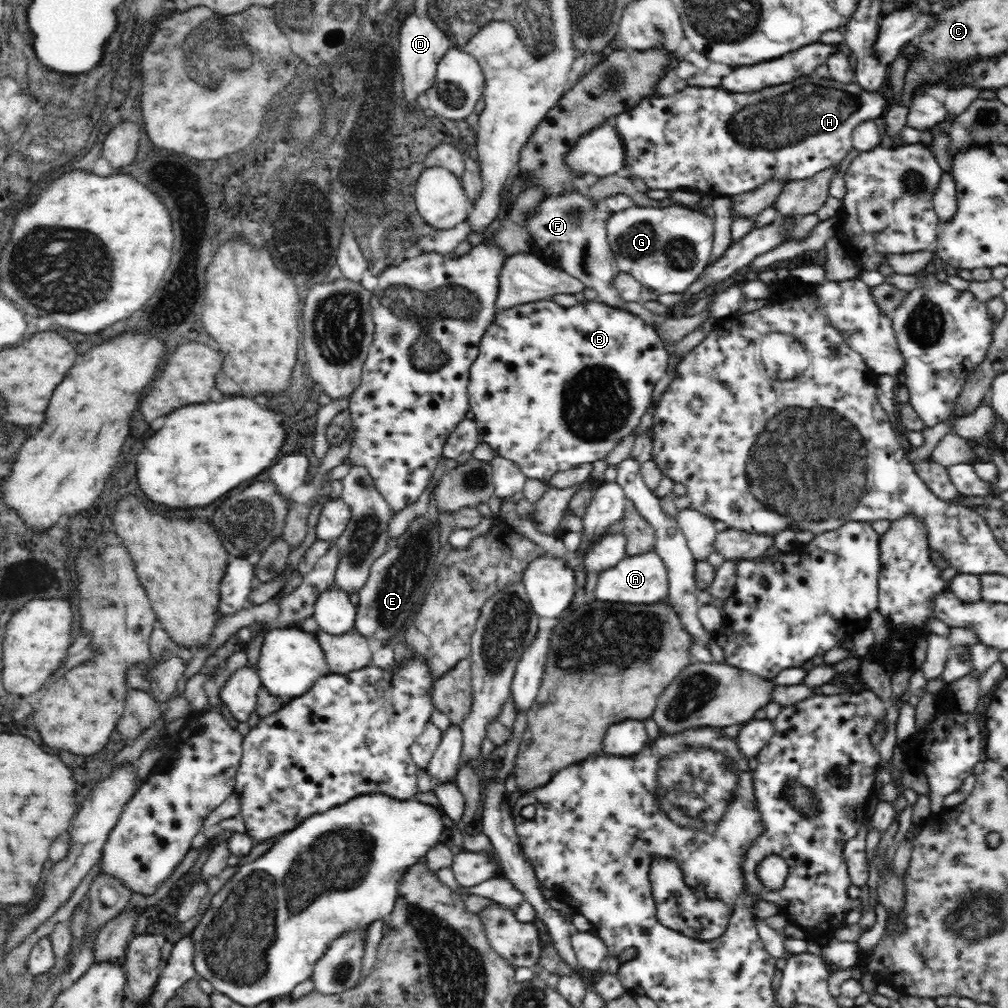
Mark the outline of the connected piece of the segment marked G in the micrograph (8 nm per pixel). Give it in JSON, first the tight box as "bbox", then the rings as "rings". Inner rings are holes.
{"bbox":[608,205,713,294],"rings":[[[632,205],[608,218],[608,241],[617,259],[618,272],[631,274],[642,286],[661,294],[685,293],[699,279],[712,256],[713,219],[700,210],[678,205]]]}

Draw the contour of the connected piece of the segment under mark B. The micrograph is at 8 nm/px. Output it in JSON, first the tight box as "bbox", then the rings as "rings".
{"bbox":[470,298,669,484],"rings":[[[550,298],[519,304],[512,308],[503,309],[495,315],[495,322],[487,327],[486,334],[480,342],[480,356],[470,368],[470,404],[474,413],[473,420],[478,425],[481,442],[488,444],[495,452],[495,456],[506,458],[514,462],[528,479],[536,479],[549,484],[549,481],[558,472],[564,472],[578,465],[594,463],[605,460],[610,451],[620,444],[624,436],[628,436],[639,424],[647,408],[653,403],[653,392],[658,380],[666,375],[669,367],[669,353],[657,330],[644,323],[642,318],[630,311],[621,311],[611,307],[600,300],[587,301],[572,307],[563,307]]]}

